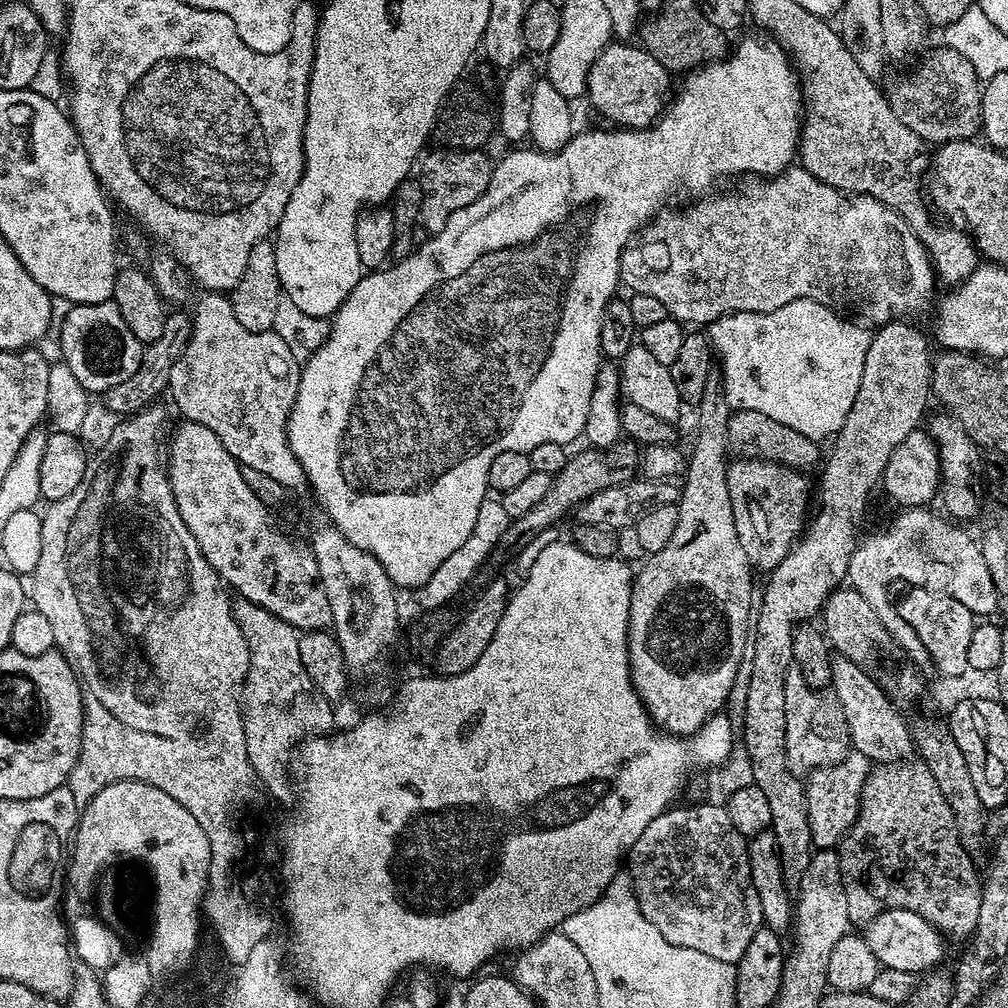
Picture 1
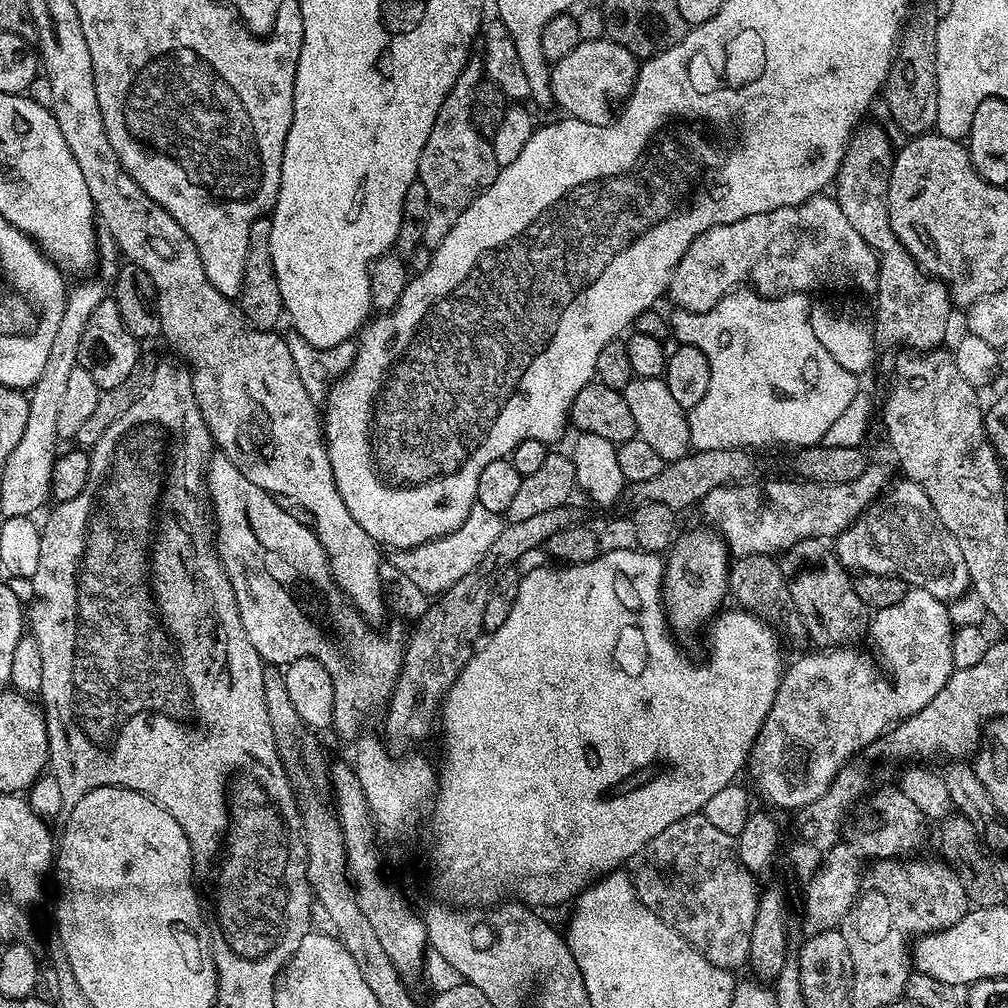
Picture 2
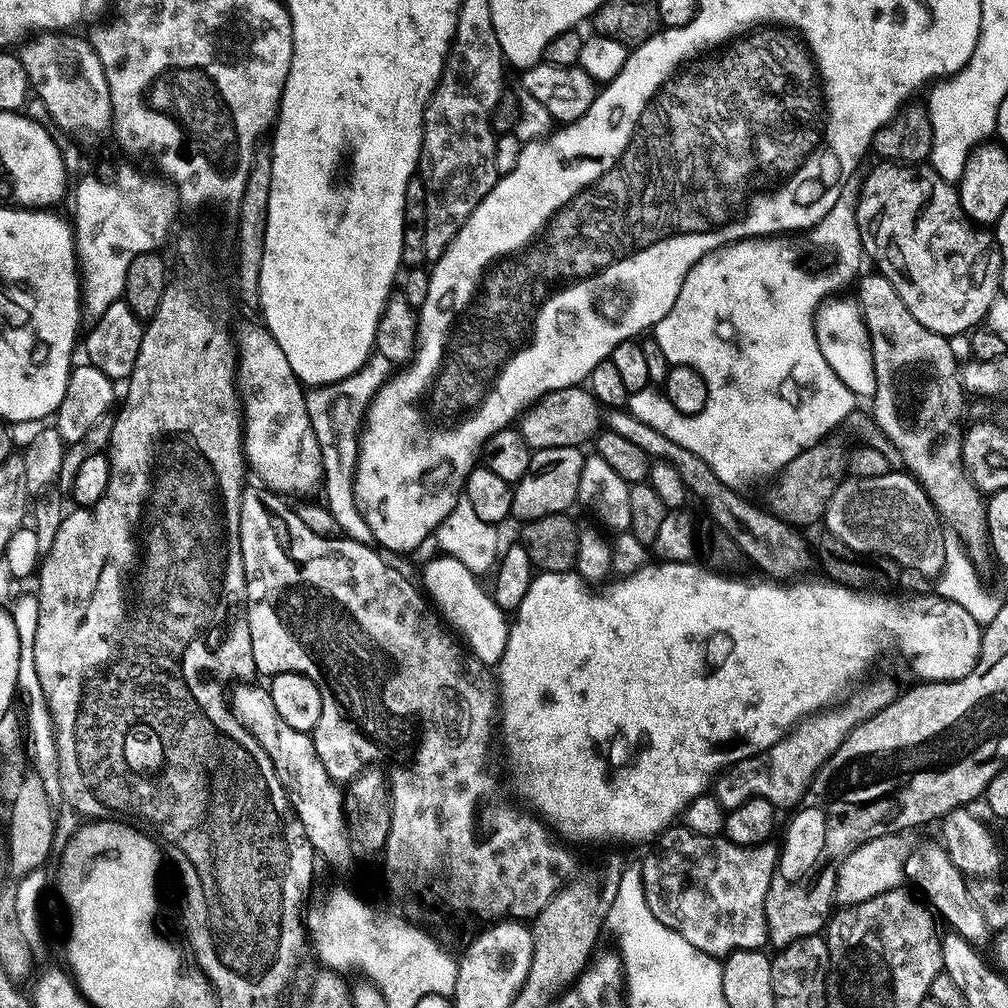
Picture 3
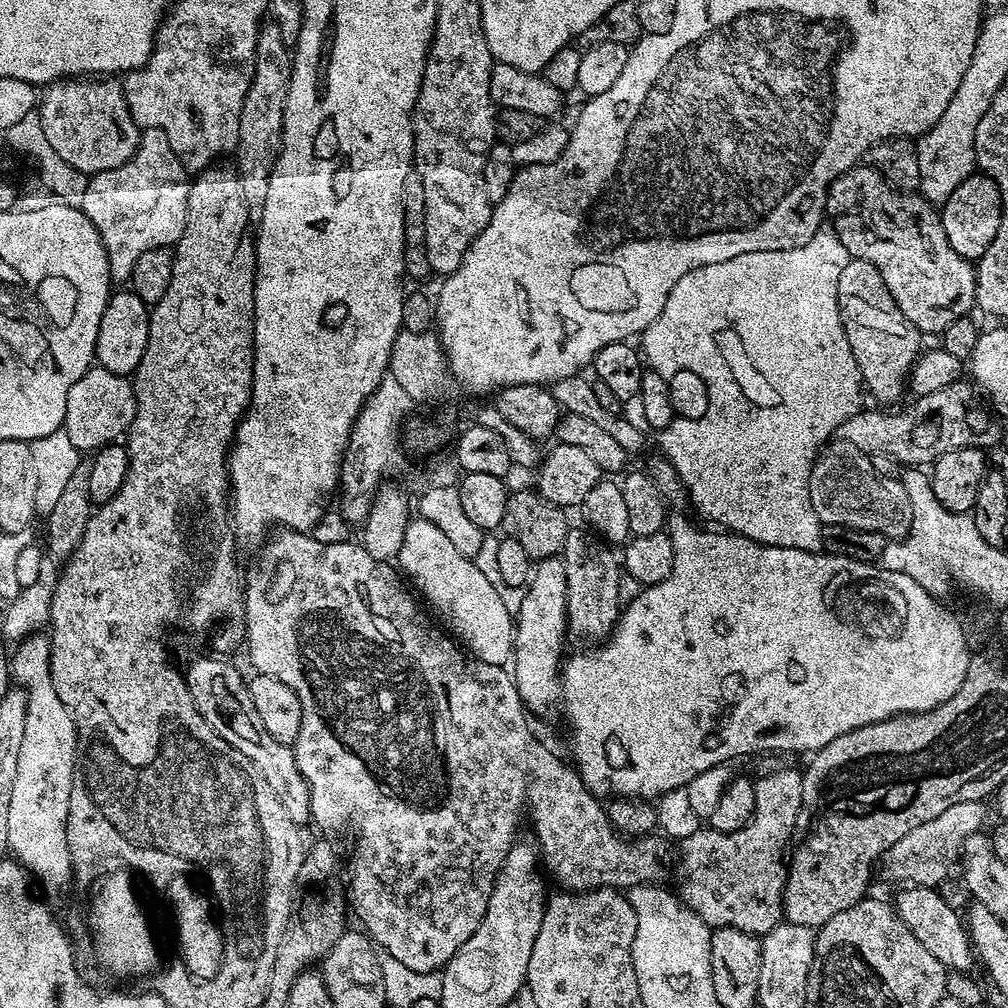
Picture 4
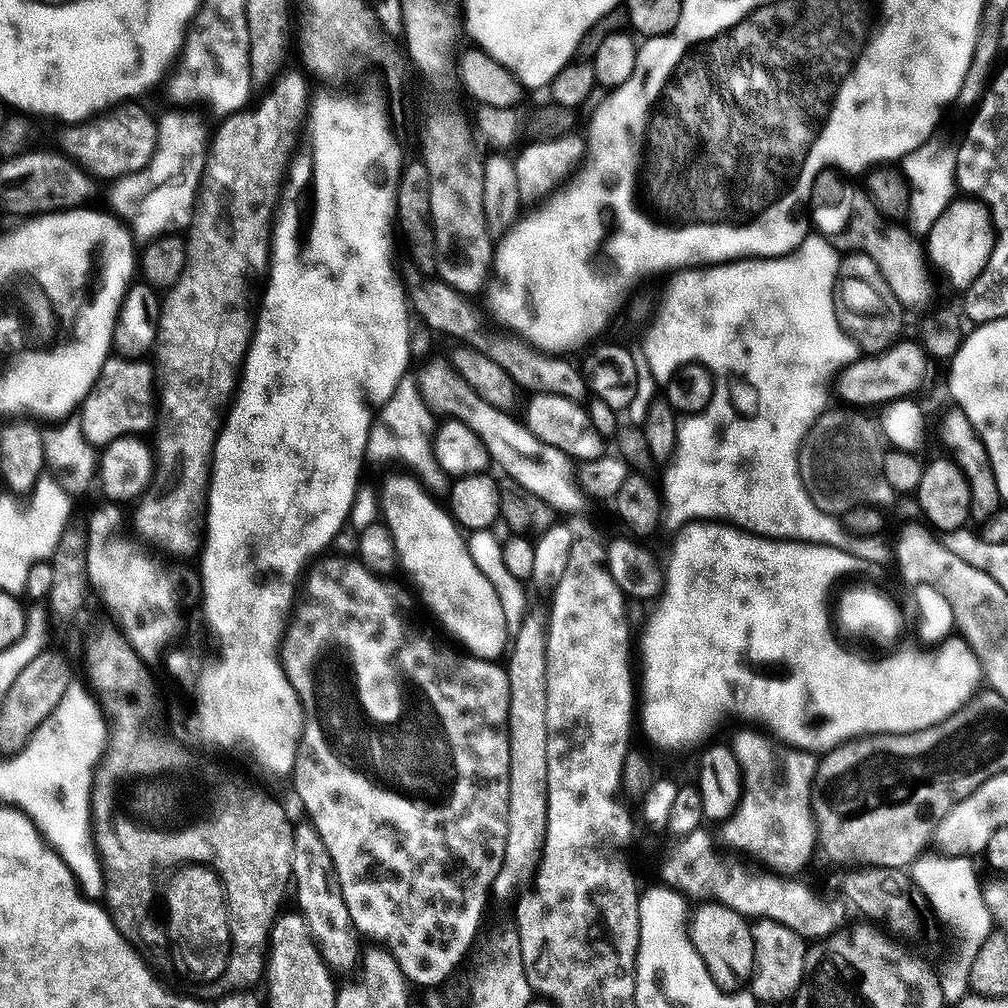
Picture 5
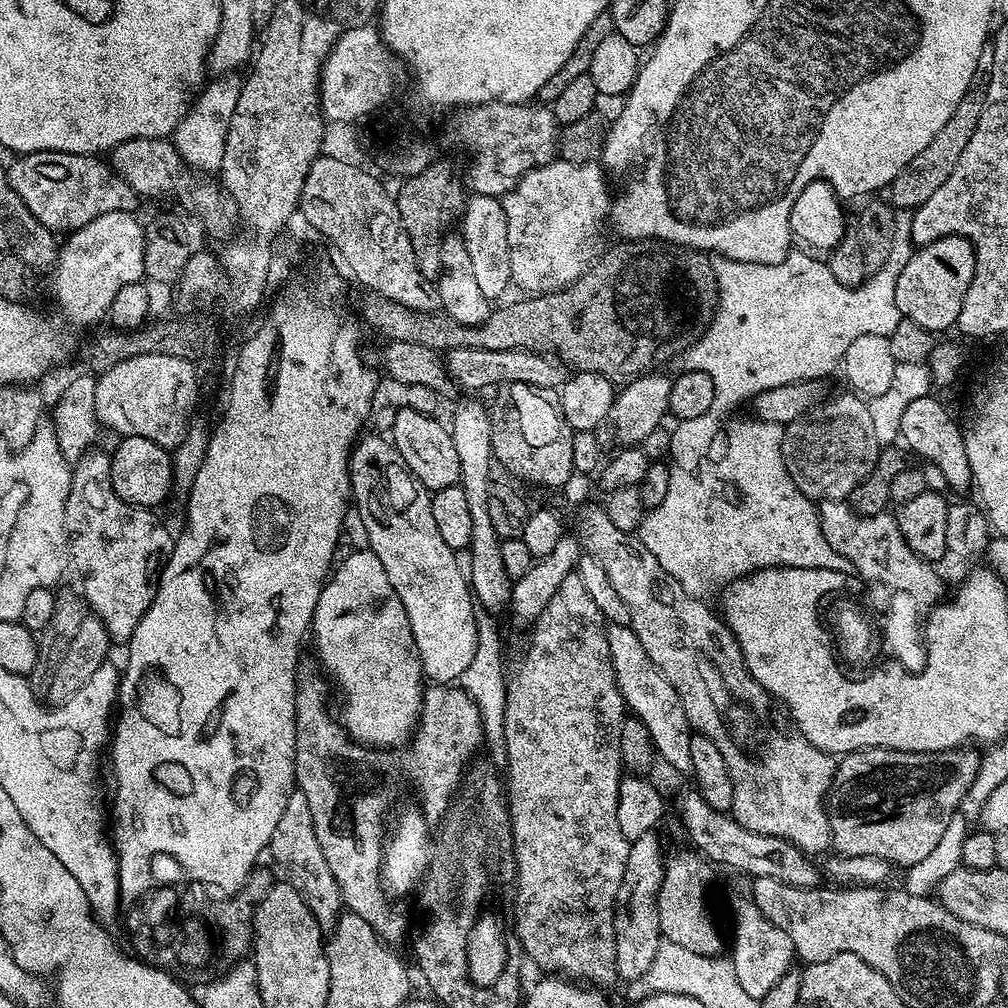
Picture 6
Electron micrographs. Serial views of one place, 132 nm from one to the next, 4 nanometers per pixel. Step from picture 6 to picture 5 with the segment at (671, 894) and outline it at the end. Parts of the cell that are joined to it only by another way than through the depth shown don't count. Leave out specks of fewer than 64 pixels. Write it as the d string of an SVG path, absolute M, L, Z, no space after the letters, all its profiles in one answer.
M701 901L693 909L689 923L689 936L699 956L706 962L710 976L720 989L737 991L751 979L754 942L751 923L747 917L720 902Z

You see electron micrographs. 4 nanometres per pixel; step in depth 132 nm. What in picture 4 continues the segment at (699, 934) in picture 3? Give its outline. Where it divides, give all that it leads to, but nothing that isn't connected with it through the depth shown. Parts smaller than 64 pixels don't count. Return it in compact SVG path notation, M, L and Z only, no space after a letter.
M776 768L773 772L766 773L761 780L757 779L755 786L756 813L752 816L752 823L737 832L719 832L711 826L702 826L690 839L679 841L674 880L676 876L681 903L708 924L709 928L715 930L732 927L762 938L770 930L774 930L774 926L781 924L784 915L784 887L788 881L790 863L788 843L800 820L800 807L804 804L804 780L796 768Z

